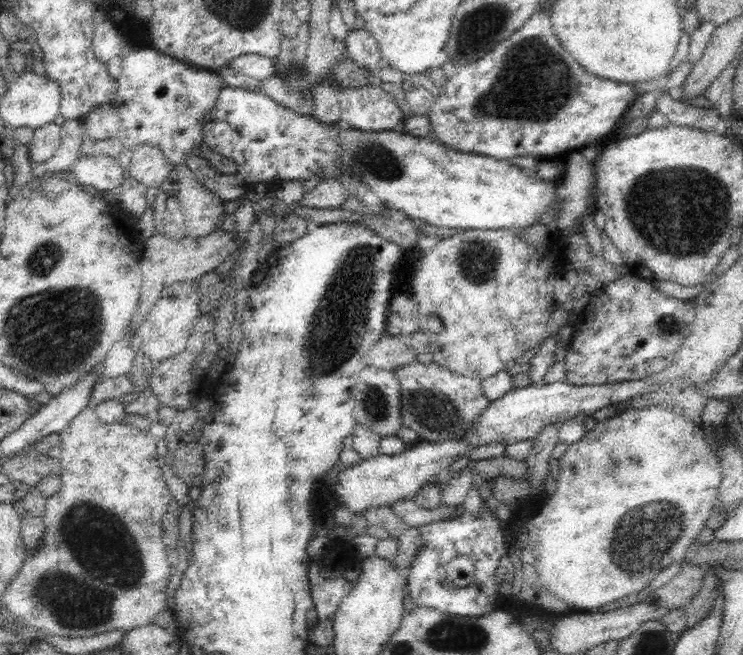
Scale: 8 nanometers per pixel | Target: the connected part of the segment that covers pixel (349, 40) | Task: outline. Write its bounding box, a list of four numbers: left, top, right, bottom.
[345,26,381,73]

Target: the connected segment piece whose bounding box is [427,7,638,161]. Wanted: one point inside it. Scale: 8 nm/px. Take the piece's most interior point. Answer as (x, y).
(525, 97)

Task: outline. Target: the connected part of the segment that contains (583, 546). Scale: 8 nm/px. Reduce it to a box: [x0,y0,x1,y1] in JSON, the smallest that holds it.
[525,405,722,612]

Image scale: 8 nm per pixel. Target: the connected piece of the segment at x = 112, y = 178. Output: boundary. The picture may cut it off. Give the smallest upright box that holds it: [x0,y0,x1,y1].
[70,155,125,192]

